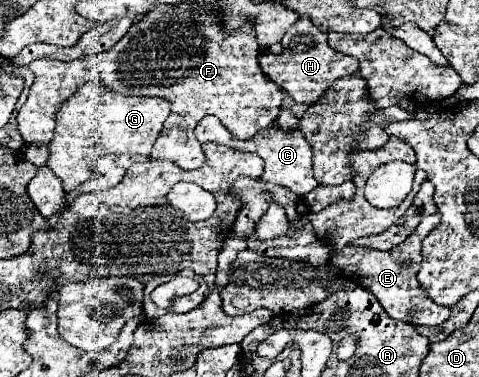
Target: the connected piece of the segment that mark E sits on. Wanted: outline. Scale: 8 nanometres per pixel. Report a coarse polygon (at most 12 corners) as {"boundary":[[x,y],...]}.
{"boundary":[[434,213],[388,251],[346,247],[332,263],[392,319],[442,325],[450,309],[418,287]]}

